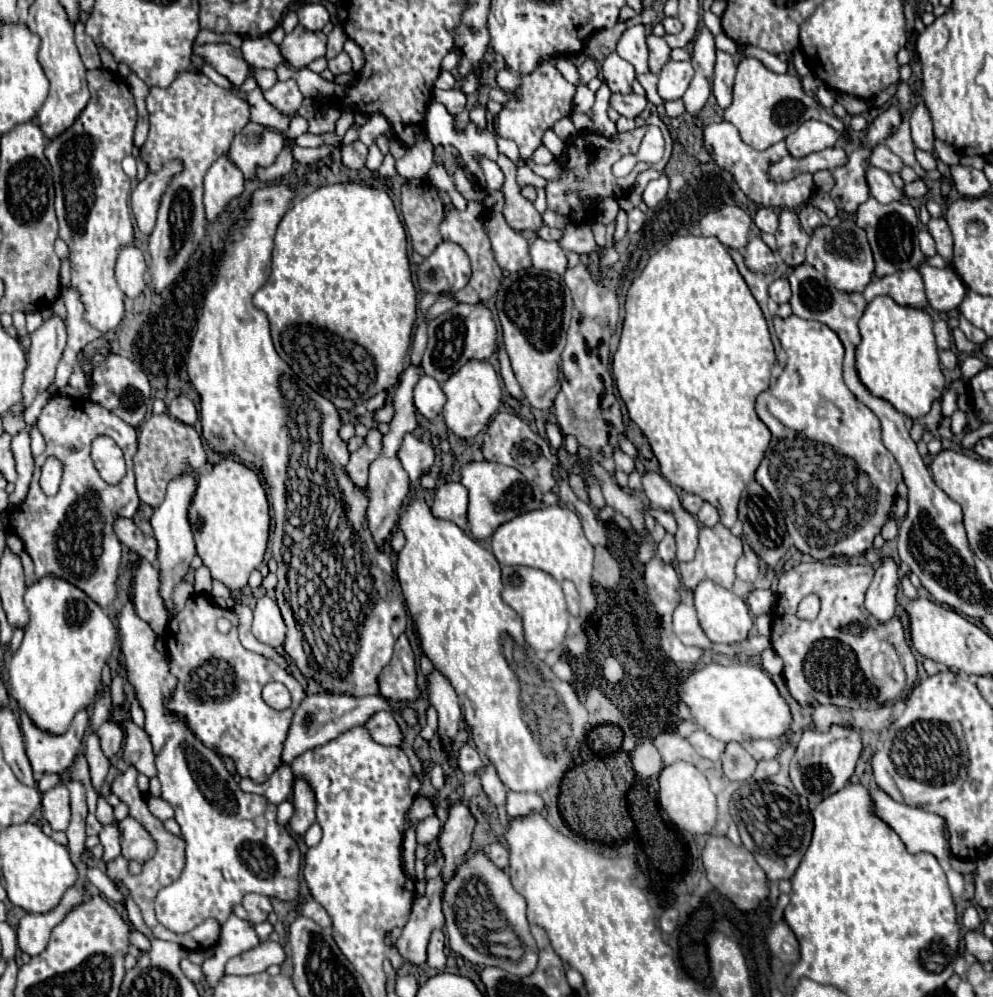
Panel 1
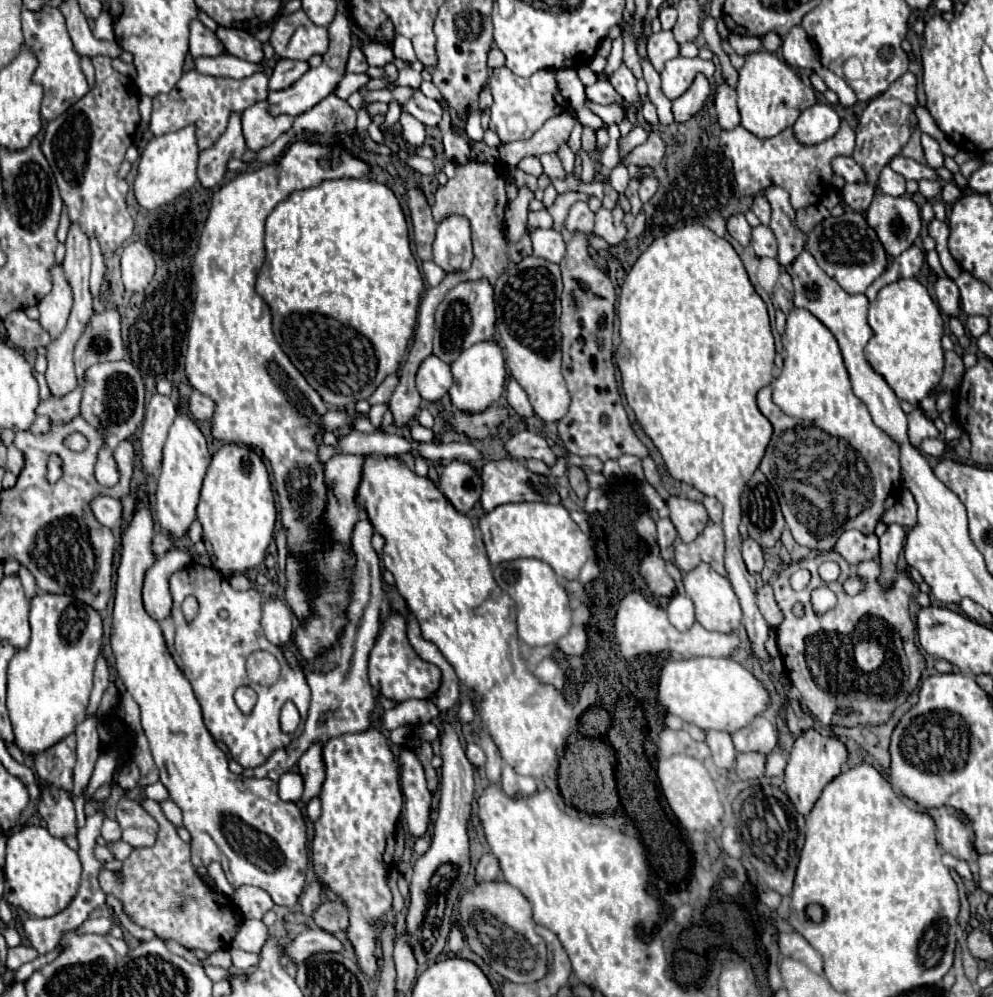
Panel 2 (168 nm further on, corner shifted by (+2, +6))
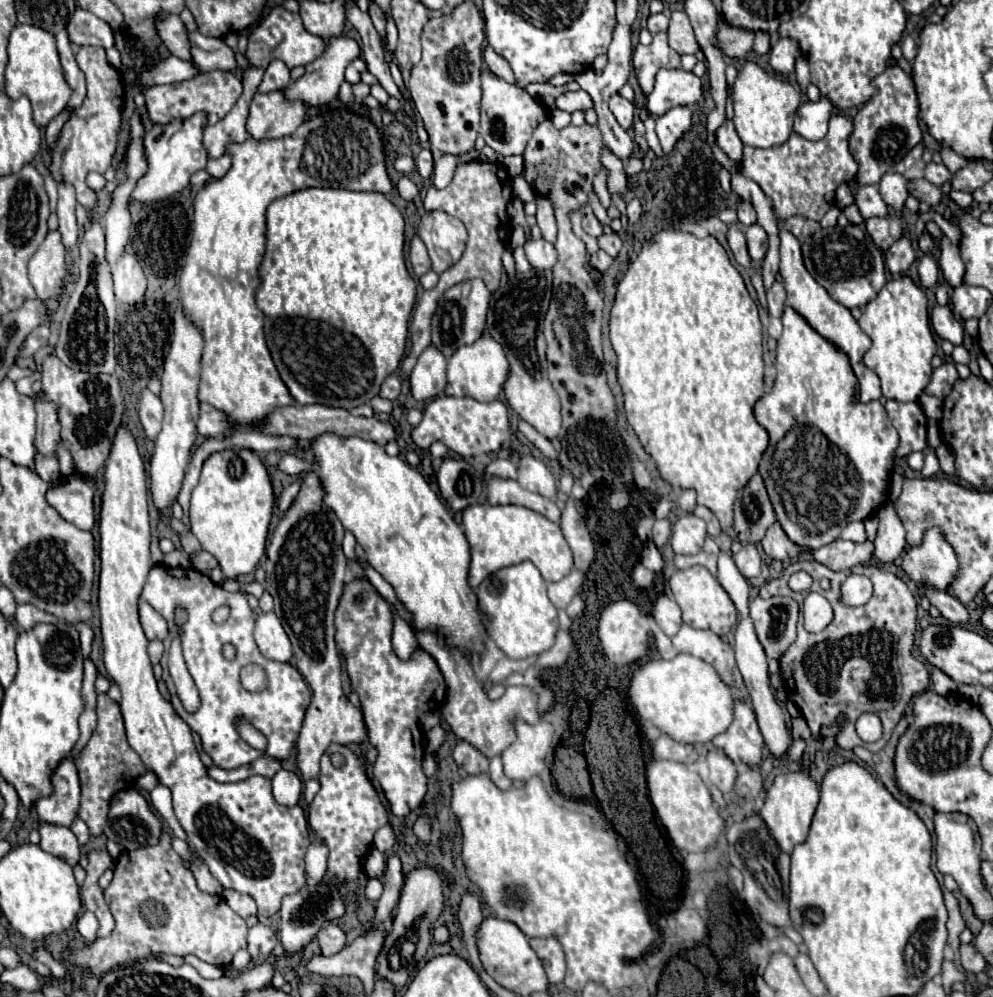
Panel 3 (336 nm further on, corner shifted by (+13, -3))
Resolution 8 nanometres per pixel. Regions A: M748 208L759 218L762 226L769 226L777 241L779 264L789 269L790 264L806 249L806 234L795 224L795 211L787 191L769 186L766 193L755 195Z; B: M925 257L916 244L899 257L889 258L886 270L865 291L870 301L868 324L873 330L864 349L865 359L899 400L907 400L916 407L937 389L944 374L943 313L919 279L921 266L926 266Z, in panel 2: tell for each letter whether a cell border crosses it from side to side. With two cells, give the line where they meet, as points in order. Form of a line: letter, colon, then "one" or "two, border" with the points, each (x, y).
A: two, border (765, 194), (771, 210), (769, 225)
B: two, border (918, 278), (900, 278), (887, 283), (876, 294), (872, 302)

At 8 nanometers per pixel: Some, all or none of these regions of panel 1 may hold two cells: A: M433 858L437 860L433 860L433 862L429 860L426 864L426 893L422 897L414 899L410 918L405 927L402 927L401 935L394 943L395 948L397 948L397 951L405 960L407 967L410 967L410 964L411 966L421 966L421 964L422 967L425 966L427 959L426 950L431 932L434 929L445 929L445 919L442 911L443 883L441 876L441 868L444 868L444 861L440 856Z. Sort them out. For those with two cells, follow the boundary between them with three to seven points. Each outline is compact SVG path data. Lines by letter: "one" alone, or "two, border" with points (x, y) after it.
A: one

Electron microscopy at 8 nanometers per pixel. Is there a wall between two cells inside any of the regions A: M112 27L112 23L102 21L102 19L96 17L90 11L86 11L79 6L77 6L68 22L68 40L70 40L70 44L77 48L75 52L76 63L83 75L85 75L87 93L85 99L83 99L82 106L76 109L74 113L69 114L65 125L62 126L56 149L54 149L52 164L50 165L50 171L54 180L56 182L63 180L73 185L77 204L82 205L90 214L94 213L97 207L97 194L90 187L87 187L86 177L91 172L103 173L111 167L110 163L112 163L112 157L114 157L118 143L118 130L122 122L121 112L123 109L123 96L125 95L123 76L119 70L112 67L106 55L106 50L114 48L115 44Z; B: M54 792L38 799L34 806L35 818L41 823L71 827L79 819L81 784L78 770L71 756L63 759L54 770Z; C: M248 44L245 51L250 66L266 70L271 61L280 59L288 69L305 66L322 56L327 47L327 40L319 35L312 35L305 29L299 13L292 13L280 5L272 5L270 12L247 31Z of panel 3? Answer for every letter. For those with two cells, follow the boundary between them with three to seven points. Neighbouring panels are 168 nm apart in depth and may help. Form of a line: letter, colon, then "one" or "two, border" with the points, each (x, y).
A: two, border (76, 47), (79, 45), (96, 45), (101, 46), (105, 50)
B: one
C: one

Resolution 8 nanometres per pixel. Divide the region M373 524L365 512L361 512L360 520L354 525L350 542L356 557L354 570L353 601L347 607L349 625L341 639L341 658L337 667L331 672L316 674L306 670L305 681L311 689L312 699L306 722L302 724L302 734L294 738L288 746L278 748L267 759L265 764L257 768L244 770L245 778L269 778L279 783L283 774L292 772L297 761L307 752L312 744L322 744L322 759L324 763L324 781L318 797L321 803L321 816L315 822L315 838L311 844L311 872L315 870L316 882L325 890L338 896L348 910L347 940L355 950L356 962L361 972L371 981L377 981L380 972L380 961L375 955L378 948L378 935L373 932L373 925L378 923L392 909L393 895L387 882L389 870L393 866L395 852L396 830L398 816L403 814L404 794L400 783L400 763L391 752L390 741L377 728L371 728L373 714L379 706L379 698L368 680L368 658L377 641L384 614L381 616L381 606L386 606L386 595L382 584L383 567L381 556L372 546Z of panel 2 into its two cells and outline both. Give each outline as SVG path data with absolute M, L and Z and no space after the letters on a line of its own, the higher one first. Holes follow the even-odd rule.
M361 512L360 520L354 525L350 540L356 557L354 591L353 601L347 607L349 625L345 626L342 634L340 662L335 669L324 674L316 674L305 669L305 681L311 689L312 699L308 717L302 724L302 734L294 738L288 746L275 750L265 764L245 769L243 773L245 778L269 778L272 782L279 783L283 774L292 772L297 761L312 744L323 744L329 739L349 733L365 732L371 728L375 708L379 706L379 698L368 680L368 658L382 627L384 614L381 616L381 606L383 604L386 606L386 595L382 588L384 582L382 559L371 544L373 534L375 529L371 520L365 512Z
M377 728L365 732L349 733L322 744L324 781L318 797L321 816L315 822L315 838L311 844L311 872L315 870L316 882L325 890L338 896L348 910L347 940L355 950L356 962L361 972L371 981L377 981L380 961L375 955L378 935L373 925L392 909L393 895L387 882L393 866L398 816L403 814L404 794L400 783L400 763L391 752L390 741Z

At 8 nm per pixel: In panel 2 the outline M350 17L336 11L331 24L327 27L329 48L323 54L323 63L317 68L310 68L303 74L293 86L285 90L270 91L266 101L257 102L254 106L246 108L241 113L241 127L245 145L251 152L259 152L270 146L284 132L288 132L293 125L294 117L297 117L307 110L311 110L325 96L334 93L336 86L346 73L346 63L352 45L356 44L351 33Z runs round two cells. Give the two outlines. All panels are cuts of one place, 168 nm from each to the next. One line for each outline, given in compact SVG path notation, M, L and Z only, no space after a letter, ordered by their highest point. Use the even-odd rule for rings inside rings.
M336 11L331 24L327 27L329 48L323 54L323 63L317 68L310 68L308 72L303 74L293 86L285 90L270 91L266 98L267 110L271 116L279 116L280 114L288 114L291 117L297 117L307 110L311 110L318 102L321 102L325 96L334 93L336 86L346 73L346 63L352 45L356 44L355 38L351 33L350 17Z
M266 101L257 102L241 113L241 127L245 145L251 152L270 146L293 125L294 117L288 114L271 116Z

